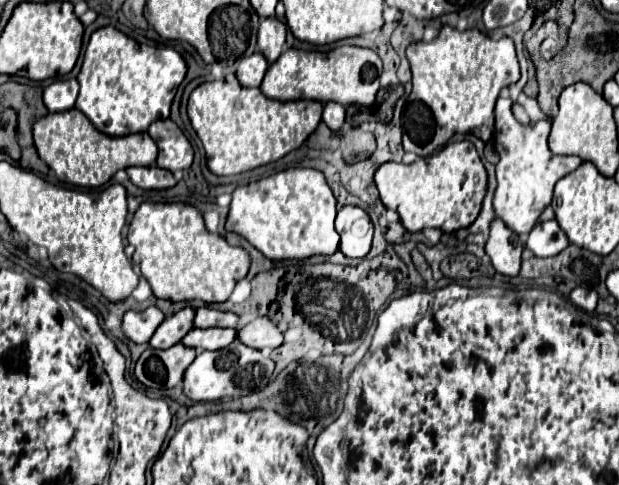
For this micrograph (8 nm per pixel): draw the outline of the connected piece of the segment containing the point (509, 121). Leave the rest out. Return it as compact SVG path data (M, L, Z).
M499 98L495 106L495 150L499 154L497 162L497 190L493 198L495 214L521 238L525 238L531 228L539 222L539 216L553 200L555 184L579 168L583 162L579 156L557 156L549 150L551 120L543 118L535 124L521 124L513 116L513 100Z

